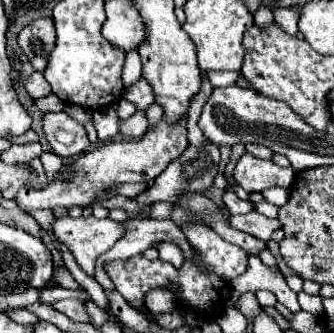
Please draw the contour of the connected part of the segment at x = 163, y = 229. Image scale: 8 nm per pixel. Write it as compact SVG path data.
M129 219L127 223L131 223L131 235L127 235L127 239L119 239L119 243L115 243L115 247L111 251L99 255L97 261L95 261L95 279L105 289L113 289L113 283L105 275L105 269L103 269L103 265L107 261L129 259L133 255L141 255L153 243L171 241L171 243L175 243L183 251L185 261L193 261L195 259L195 249L191 247L191 243L183 235L183 231L179 227L175 227L175 223L171 223L169 219L163 219L163 221L155 221L155 219Z

